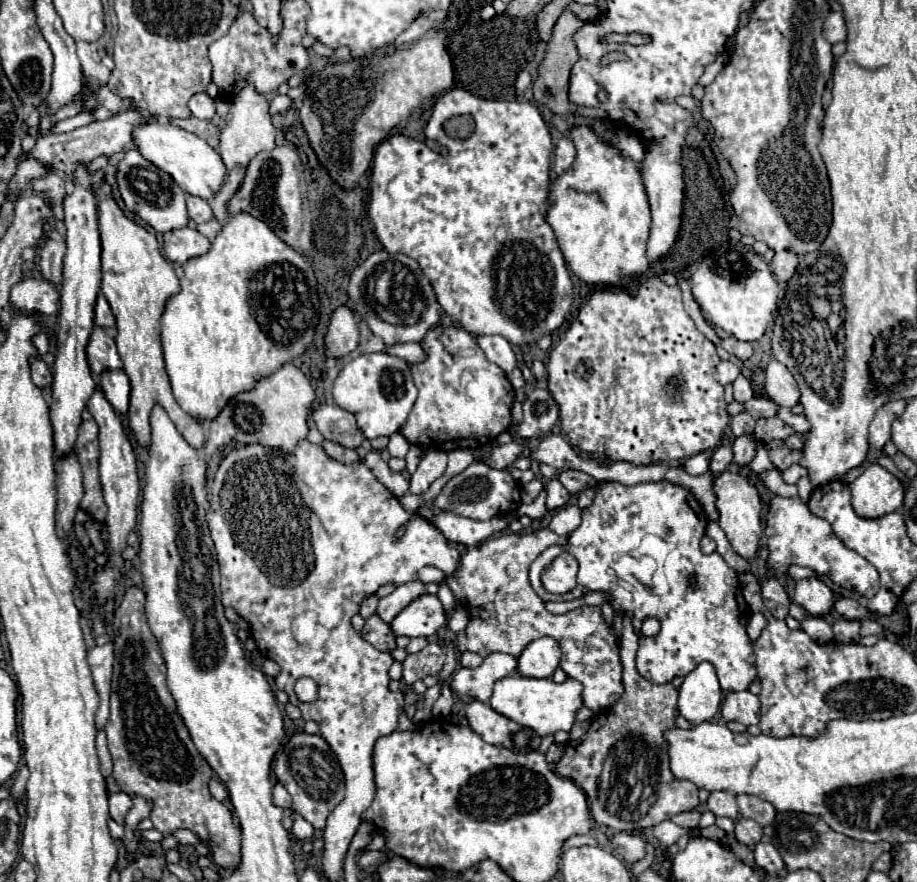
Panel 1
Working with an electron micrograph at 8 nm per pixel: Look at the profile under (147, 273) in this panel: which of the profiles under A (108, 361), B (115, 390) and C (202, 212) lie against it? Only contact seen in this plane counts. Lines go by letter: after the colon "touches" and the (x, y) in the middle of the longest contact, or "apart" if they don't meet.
A: touches (118, 352)
B: touches (130, 389)
C: apart

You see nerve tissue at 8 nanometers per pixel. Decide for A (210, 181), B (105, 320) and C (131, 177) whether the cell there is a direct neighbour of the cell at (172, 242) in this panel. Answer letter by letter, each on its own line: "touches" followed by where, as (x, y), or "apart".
A: apart
B: apart
C: touches (175, 228)

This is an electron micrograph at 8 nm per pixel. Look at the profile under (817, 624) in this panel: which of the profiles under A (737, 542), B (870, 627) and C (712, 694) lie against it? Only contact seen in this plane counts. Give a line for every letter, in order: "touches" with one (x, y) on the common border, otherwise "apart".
A: apart
B: apart
C: apart

